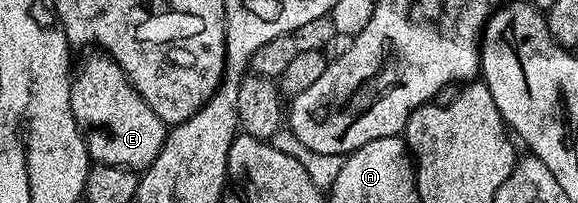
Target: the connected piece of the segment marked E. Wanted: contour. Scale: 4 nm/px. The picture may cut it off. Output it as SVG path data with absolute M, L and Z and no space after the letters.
M96 54L100 56L88 56L84 60L84 65L75 69L72 77L72 89L70 90L70 110L74 114L76 123L83 129L84 141L88 147L89 157L97 164L109 164L110 166L122 166L123 168L130 168L133 170L143 170L149 168L154 162L154 158L158 158L158 154L162 150L164 145L164 139L168 137L169 129L166 127L164 120L158 118L158 114L154 114L154 110L150 110L150 106L142 98L142 94L138 94L138 90L135 88L124 71L118 66L118 62L112 59L107 54Z

